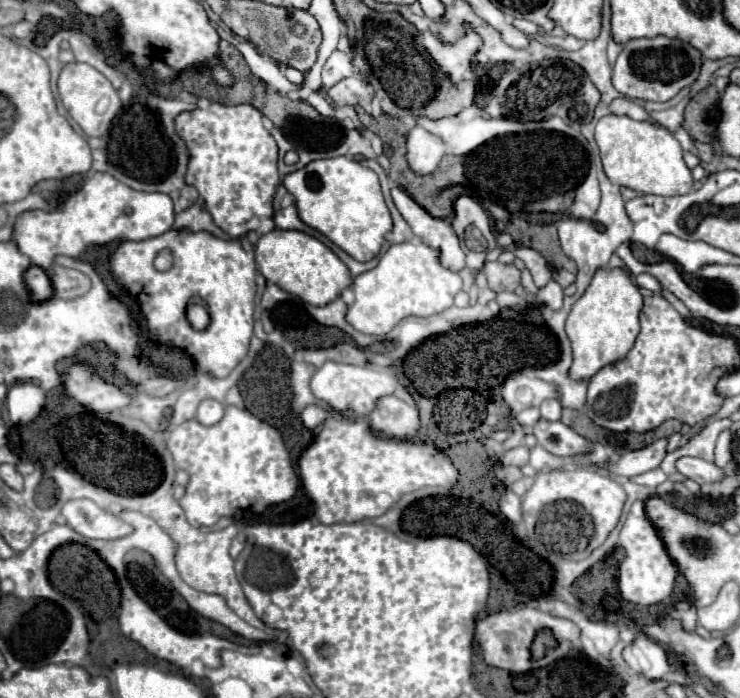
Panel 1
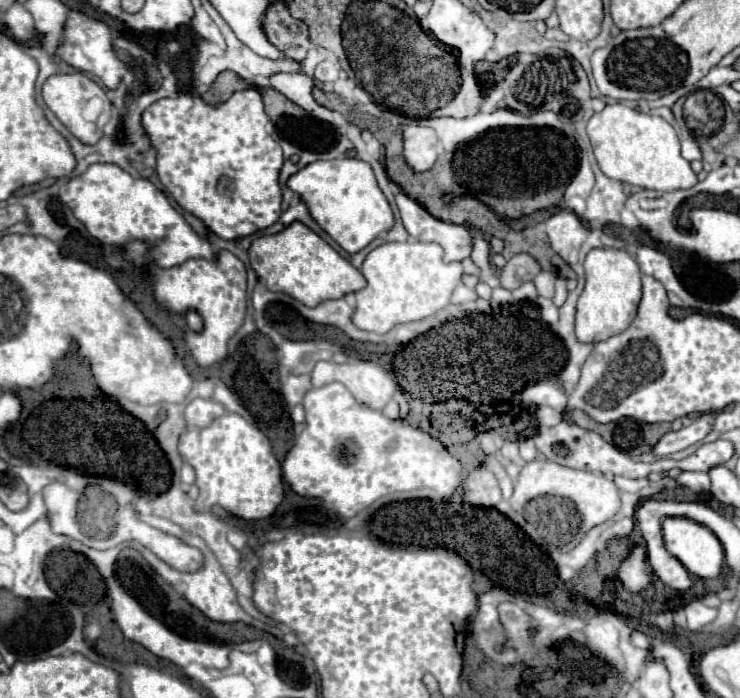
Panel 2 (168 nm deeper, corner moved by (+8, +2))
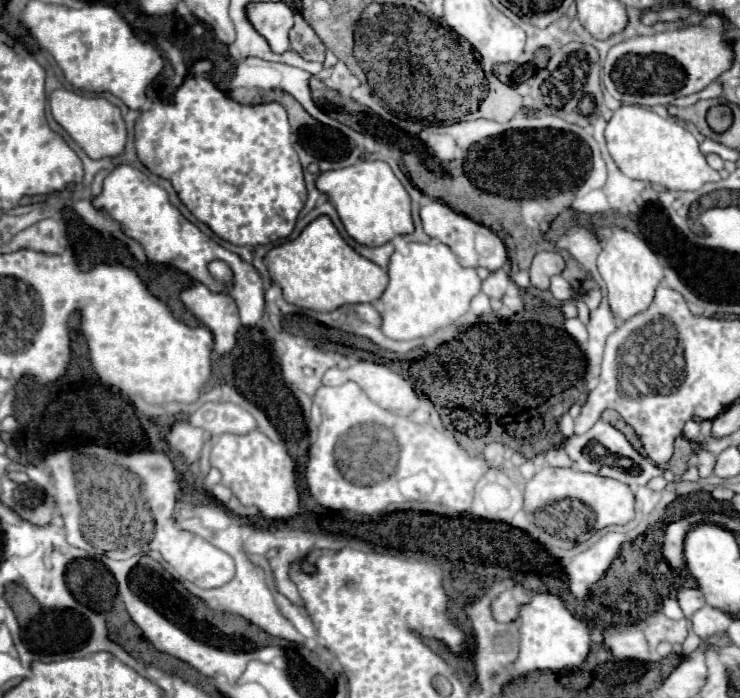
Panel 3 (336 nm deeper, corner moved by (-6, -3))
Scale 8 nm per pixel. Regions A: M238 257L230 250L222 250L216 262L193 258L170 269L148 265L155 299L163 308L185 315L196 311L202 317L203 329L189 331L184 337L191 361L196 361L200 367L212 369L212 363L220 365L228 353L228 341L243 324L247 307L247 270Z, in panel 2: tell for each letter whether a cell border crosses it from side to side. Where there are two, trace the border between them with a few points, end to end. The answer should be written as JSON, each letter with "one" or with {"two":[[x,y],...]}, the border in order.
{"A":"one"}

